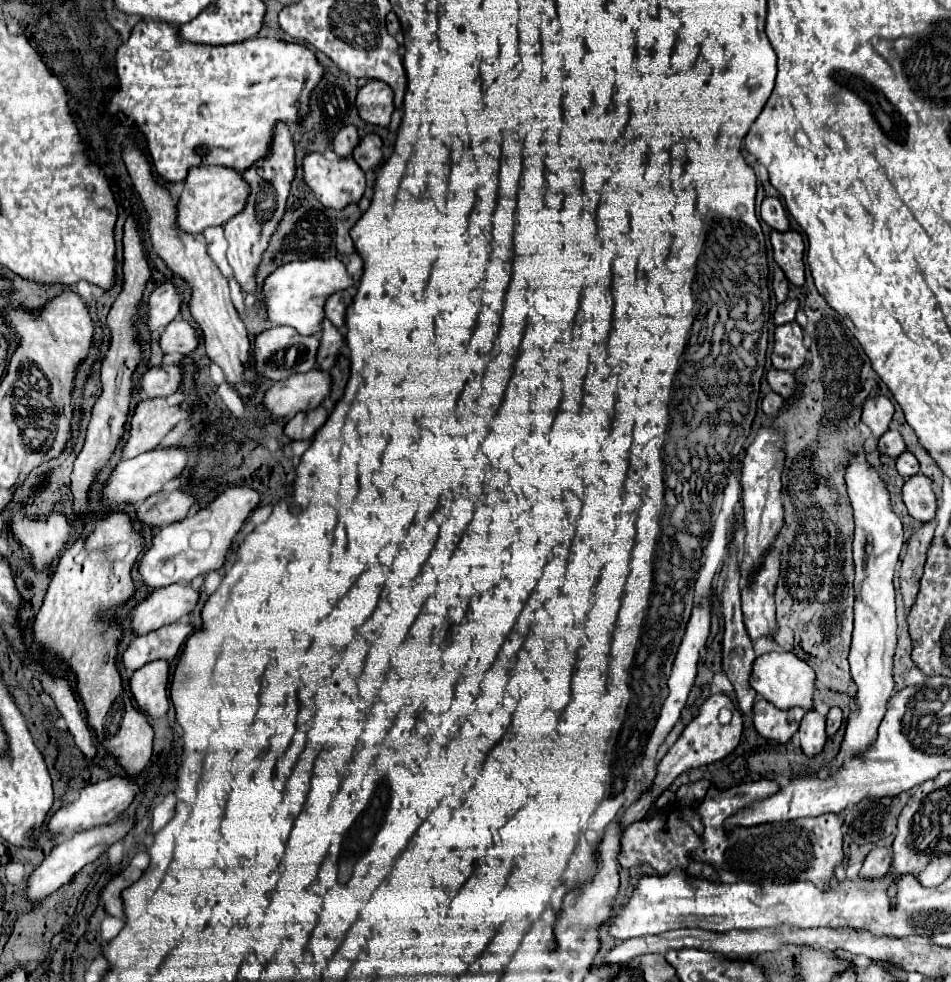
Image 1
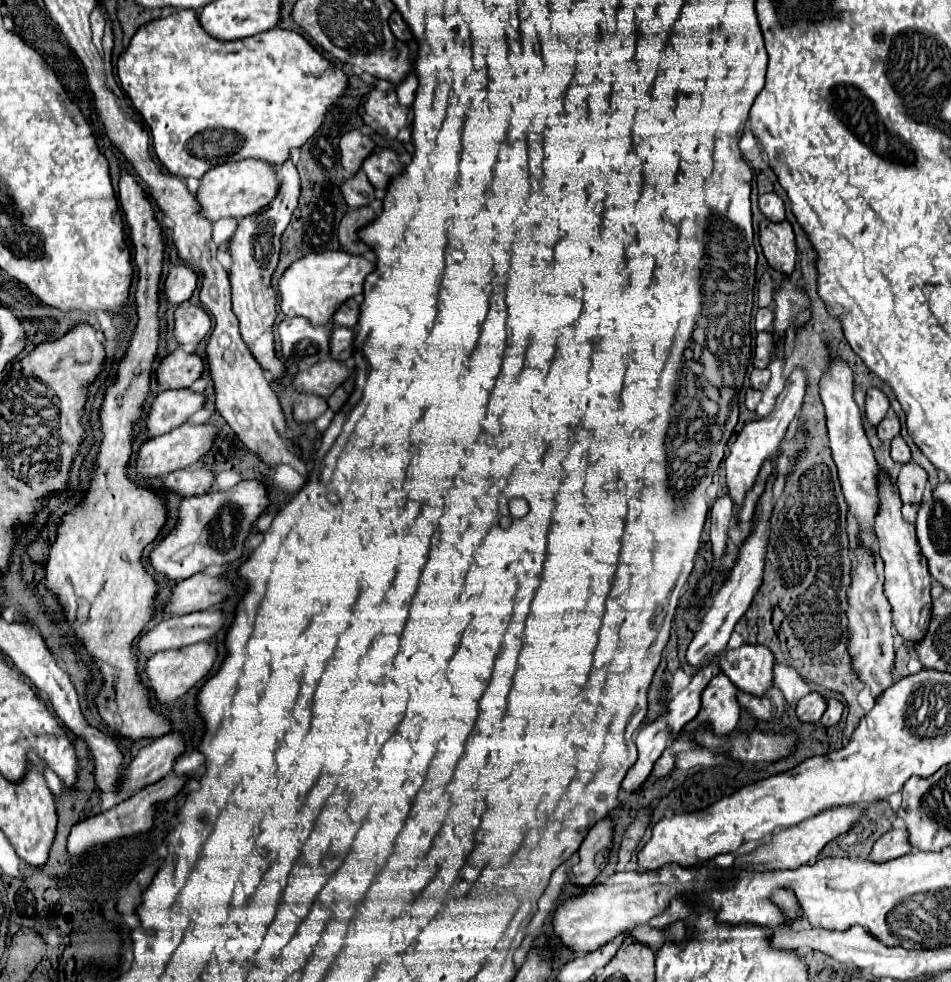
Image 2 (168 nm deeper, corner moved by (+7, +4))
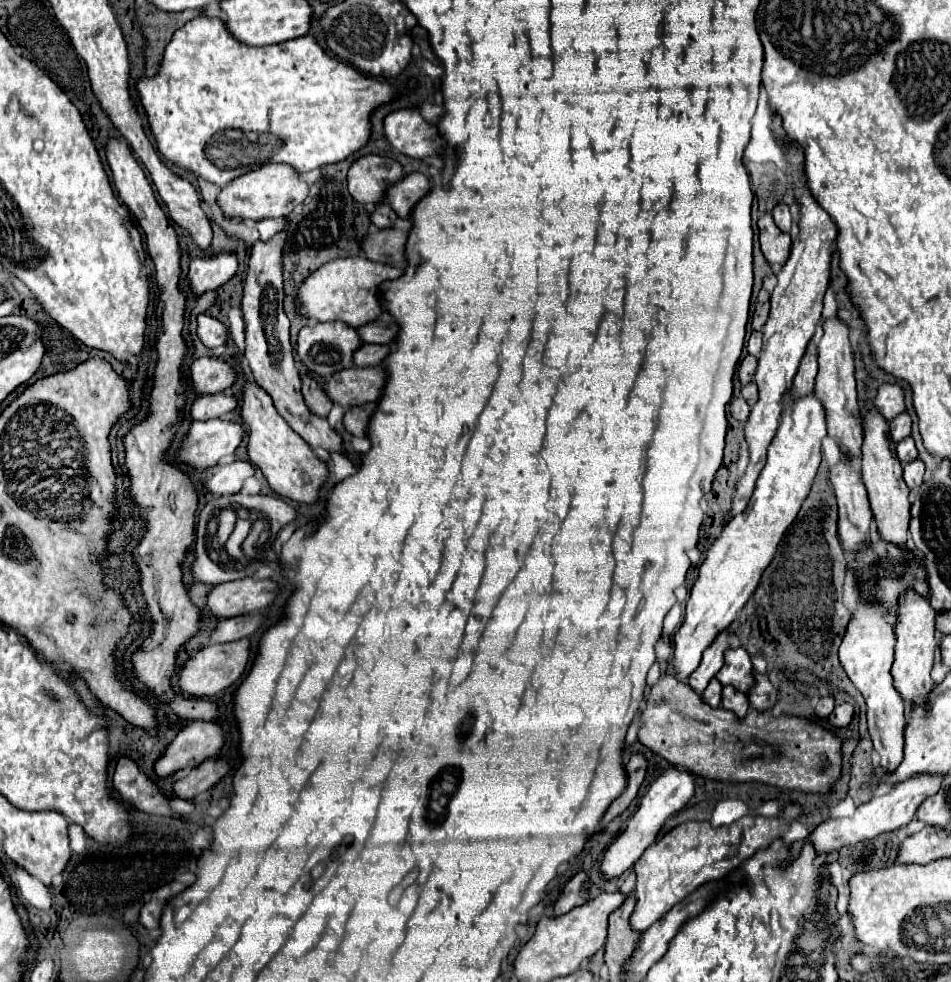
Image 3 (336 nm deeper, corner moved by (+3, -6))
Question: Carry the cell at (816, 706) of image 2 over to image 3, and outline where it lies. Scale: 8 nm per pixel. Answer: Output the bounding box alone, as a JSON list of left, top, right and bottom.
[815,695,835,717]

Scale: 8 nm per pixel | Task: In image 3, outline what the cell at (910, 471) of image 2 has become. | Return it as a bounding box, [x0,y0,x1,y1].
[903,459,925,489]

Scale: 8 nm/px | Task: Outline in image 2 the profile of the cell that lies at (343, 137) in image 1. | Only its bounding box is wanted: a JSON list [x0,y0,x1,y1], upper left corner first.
[339,131,375,175]

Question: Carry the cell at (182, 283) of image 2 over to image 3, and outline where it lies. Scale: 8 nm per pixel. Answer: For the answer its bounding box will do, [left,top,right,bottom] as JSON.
[189,253,237,295]

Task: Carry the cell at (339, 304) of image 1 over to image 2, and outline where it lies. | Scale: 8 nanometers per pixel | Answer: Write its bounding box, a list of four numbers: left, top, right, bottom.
[333,295,361,327]

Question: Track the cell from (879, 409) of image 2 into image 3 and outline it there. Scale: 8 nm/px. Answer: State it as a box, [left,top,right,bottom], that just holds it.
[875,383,905,421]

